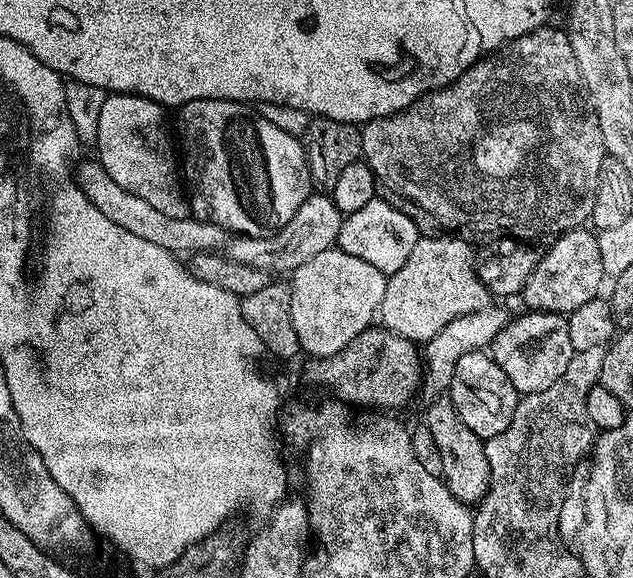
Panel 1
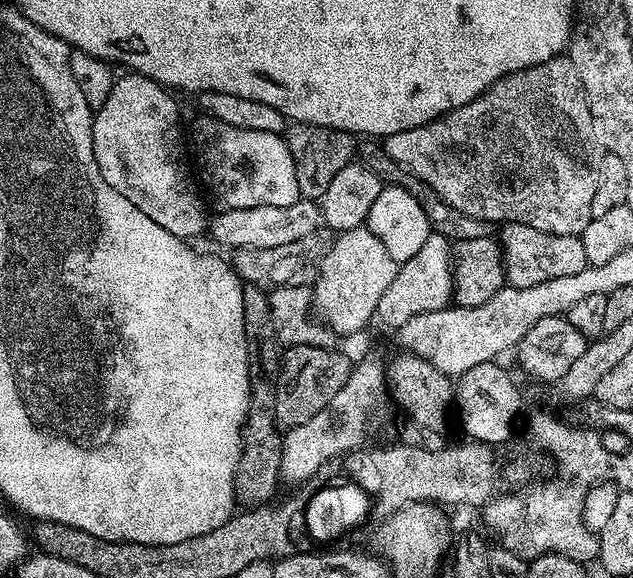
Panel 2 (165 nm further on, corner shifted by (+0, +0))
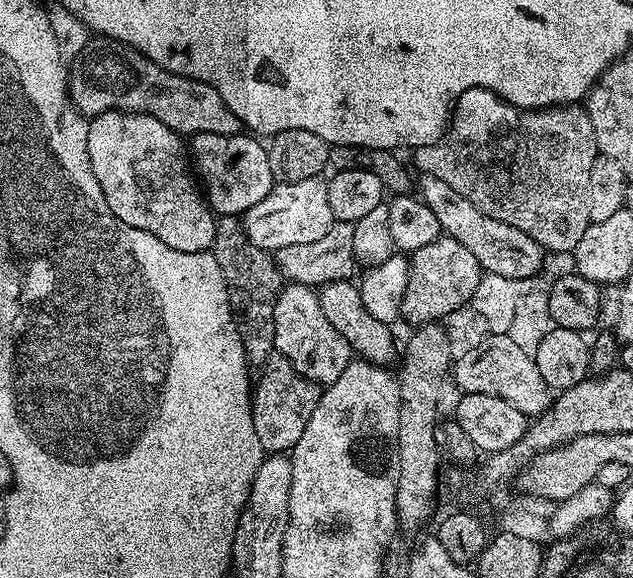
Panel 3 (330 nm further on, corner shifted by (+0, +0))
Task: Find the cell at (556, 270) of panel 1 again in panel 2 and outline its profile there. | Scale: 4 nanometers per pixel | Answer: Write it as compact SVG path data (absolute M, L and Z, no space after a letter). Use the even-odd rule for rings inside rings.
M506 224L499 229L499 232L498 241L504 255L504 274L511 287L538 286L538 282L550 282L550 278L578 274L578 270L589 265L586 250L579 236L550 234L542 230L534 230L525 224Z

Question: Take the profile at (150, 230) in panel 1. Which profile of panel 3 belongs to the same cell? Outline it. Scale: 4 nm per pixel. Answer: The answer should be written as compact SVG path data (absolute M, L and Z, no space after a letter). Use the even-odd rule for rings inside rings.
M320 176L302 178L293 184L277 183L258 206L250 206L250 210L243 213L242 223L250 242L274 254L282 250L282 246L298 246L298 242L318 242L318 238L326 238L326 230L334 223L327 190L328 185Z

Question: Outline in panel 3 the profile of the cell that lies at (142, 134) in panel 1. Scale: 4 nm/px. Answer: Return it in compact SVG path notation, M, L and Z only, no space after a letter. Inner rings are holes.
M103 112L88 120L88 153L94 178L98 178L114 218L162 238L174 250L211 249L217 217L194 179L190 156L179 132L141 112Z

